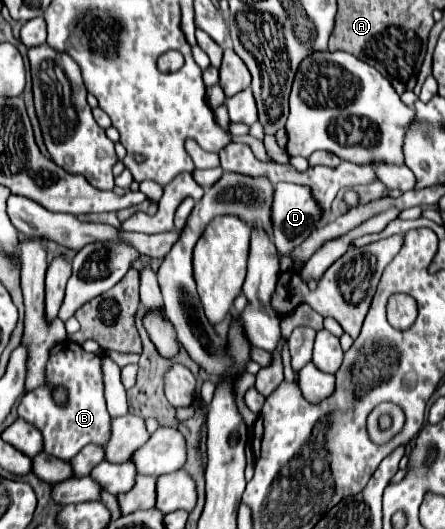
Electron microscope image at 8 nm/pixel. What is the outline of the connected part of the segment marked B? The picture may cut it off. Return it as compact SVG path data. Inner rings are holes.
M72 341L58 343L50 351L46 375L50 383L58 383L68 389L66 407L58 407L52 401L48 387L38 387L36 391L22 395L18 403L18 415L42 431L46 453L56 459L70 461L88 443L104 447L110 439L110 415L106 411L104 401L104 381L102 381L104 377L100 355L86 353L78 343Z

